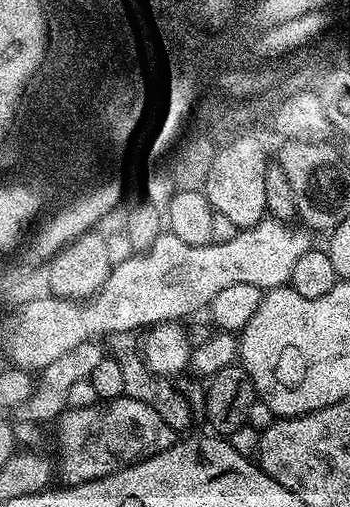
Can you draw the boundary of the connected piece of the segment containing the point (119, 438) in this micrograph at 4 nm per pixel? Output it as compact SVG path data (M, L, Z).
M119 396L116 400L101 400L85 408L71 408L60 413L60 462L58 458L58 480L64 486L85 484L91 480L100 480L121 468L129 468L139 460L154 456L166 450L178 439L178 434L166 422L162 422L162 414L156 412L149 401L135 400L128 396Z

